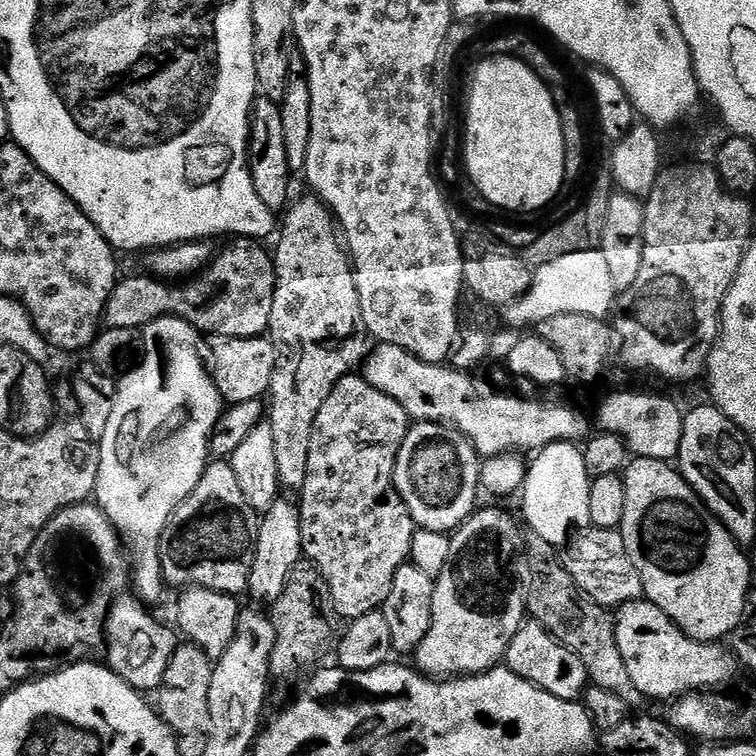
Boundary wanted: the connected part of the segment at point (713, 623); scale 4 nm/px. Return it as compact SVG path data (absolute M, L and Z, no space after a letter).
M636 458L625 467L626 514L618 529L626 550L642 578L644 596L662 610L690 638L720 642L731 637L746 620L752 584L752 564L745 549L671 463Z

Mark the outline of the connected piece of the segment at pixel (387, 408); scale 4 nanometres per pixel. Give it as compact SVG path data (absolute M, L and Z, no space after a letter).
M349 374L330 390L330 398L322 402L322 410L318 410L318 418L314 418L314 430L310 434L310 458L306 458L306 482L299 489L298 507L300 509L300 543L301 553L306 557L307 563L319 570L326 586L330 586L330 598L332 608L337 617L344 622L351 622L362 618L362 614L370 614L383 609L386 598L390 598L390 586L394 586L394 574L398 574L398 566L409 563L412 555L412 543L414 534L418 531L416 523L412 520L410 510L406 502L396 489L396 463L398 462L398 450L402 450L402 442L406 438L410 427L410 417L406 414L404 407L392 398L390 394L384 394L364 380L363 375Z

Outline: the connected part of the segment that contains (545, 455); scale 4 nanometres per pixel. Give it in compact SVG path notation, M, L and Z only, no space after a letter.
M575 443L548 444L535 453L536 461L527 465L524 480L523 523L533 528L535 539L545 540L560 550L567 545L574 530L583 530L592 523L590 518L590 486L592 480L586 470L583 451Z

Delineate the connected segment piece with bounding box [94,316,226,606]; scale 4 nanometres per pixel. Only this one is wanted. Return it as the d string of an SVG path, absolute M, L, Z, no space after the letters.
M163 316L144 325L142 355L132 367L136 366L137 368L130 369L128 373L125 371L119 377L114 398L114 414L110 414L106 434L98 441L100 469L94 500L108 515L110 522L120 533L120 539L124 541L130 557L130 584L134 592L136 588L135 595L145 604L155 606L166 591L160 565L160 535L174 510L194 490L194 486L198 486L205 468L208 467L208 443L226 405L202 355L201 333L181 316Z

